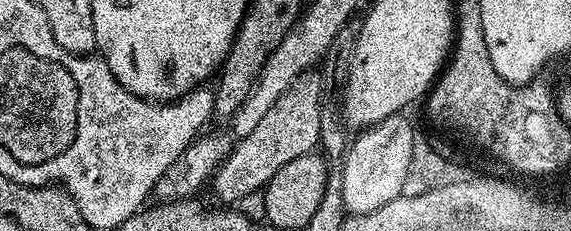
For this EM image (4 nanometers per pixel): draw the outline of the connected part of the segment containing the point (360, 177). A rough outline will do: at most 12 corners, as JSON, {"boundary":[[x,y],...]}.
{"boundary":[[401,113],[341,159],[347,215],[400,196],[416,131]]}

